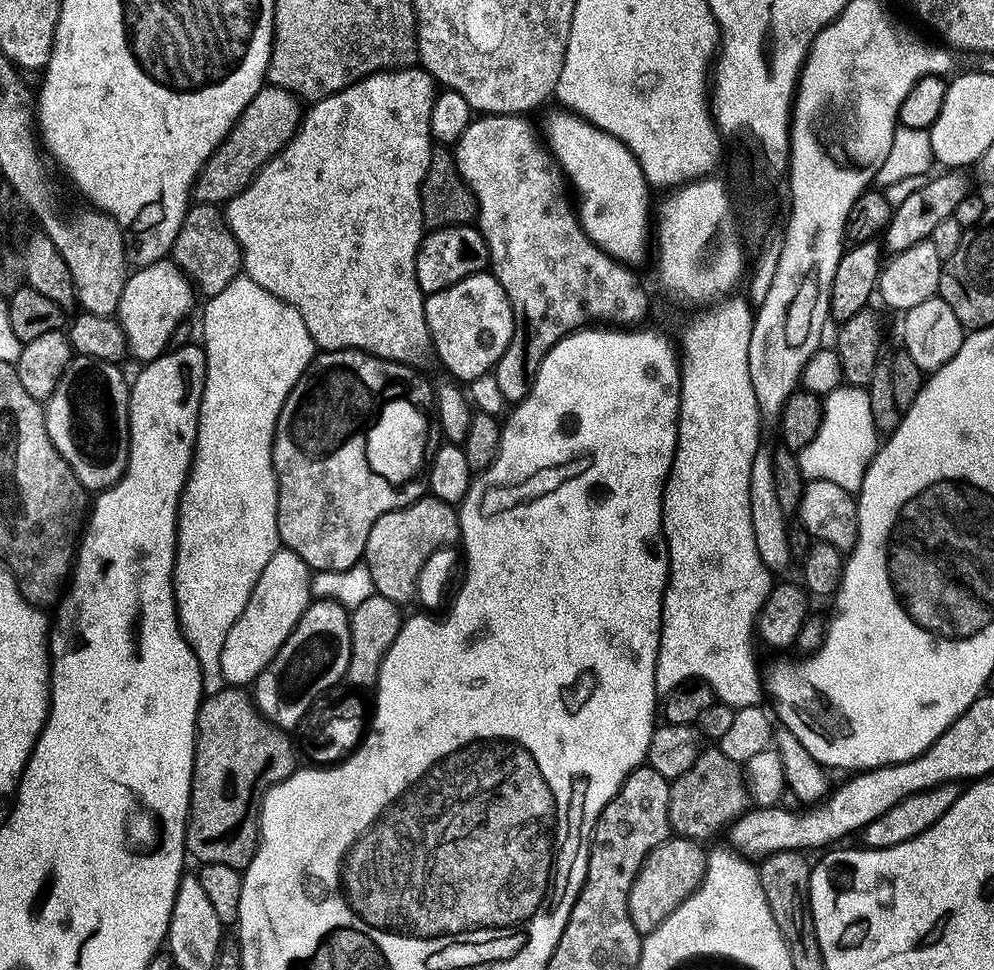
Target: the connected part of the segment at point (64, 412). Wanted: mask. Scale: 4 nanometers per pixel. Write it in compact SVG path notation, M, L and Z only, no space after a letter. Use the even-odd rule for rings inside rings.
M73 355L72 360L66 366L66 370L62 374L62 378L58 378L58 386L54 390L54 394L50 394L50 398L44 404L44 417L46 418L46 430L50 434L50 442L58 450L58 454L62 454L62 458L70 466L70 470L74 470L74 474L78 478L78 482L82 482L82 486L87 488L89 493L99 494L105 488L109 488L112 484L116 484L122 478L126 467L126 449L128 447L128 397L130 395L129 377L124 377L123 367L119 363L110 361L102 361L96 357Z

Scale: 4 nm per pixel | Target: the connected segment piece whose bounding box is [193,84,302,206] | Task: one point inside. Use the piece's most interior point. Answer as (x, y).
(269, 121)

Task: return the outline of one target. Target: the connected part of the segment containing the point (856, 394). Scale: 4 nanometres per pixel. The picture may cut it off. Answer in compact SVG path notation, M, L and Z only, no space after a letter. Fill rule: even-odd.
M844 384L825 395L819 429L814 439L799 451L800 469L807 479L835 482L854 494L864 482L877 447L878 433L867 389Z

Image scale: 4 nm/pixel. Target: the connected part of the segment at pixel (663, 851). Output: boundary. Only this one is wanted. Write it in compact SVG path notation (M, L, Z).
M677 835L663 840L646 858L630 890L628 909L634 930L647 934L662 926L662 922L666 922L666 918L670 918L670 914L674 914L674 910L686 902L686 898L699 890L707 872L707 860L708 852L699 840L688 840L685 836Z

